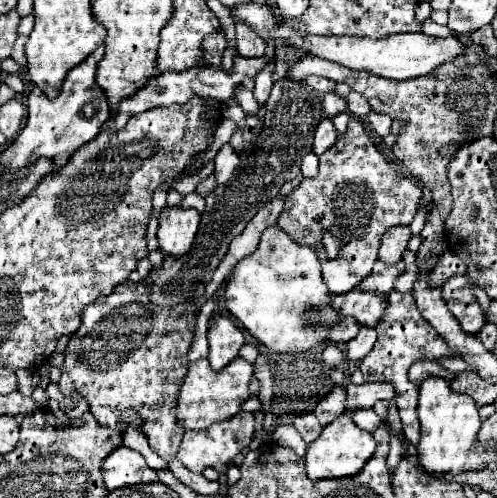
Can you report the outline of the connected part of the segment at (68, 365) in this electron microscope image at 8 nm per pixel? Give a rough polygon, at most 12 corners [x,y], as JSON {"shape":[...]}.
{"shape":[[152,278],[82,312],[58,388],[162,460],[200,298],[152,304]]}

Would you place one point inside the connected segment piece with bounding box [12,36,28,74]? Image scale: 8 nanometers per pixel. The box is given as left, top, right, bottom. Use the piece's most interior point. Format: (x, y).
(18, 56)

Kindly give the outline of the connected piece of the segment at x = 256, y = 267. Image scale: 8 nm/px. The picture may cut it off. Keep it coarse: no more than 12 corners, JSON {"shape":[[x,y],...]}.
{"shape":[[278,226],[234,266],[226,308],[274,352],[340,320],[316,252]]}

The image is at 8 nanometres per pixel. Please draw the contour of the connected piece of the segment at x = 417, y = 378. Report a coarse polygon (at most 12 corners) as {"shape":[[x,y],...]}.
{"shape":[[420,360],[412,364],[408,376],[420,384],[430,374],[444,380],[456,378],[436,360]]}

